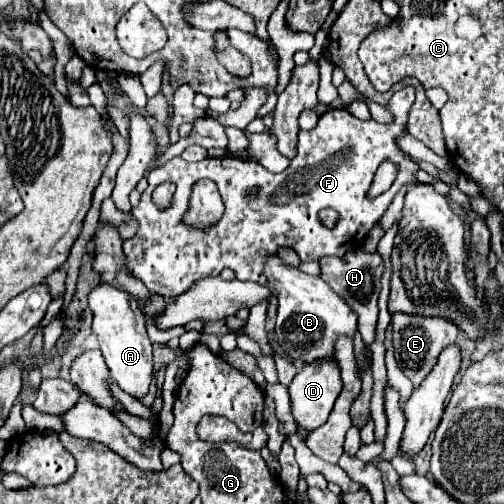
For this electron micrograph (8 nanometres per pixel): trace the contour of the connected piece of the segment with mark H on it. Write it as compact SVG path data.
M349 251L343 257L321 257L319 259L321 265L321 277L323 281L335 291L339 293L347 305L351 305L351 309L357 315L357 323L359 323L359 333L363 337L363 341L367 345L371 345L373 337L375 337L375 325L377 325L377 297L381 291L381 273L383 273L383 261L381 257L369 255L365 251Z

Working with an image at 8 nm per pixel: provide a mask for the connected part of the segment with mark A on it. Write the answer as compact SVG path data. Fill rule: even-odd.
M99 283L89 293L89 307L93 311L91 329L99 337L101 353L111 371L111 377L131 397L137 397L137 399L143 397L149 391L153 361L151 361L151 341L145 329L145 315L137 299L131 293L121 291L113 285Z

